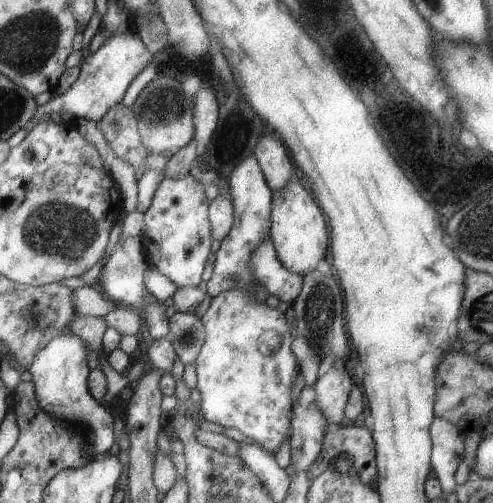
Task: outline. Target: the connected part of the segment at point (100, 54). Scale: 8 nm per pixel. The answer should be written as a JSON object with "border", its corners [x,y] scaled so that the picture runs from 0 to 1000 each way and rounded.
{"border":[[[262,64],[249,70],[229,68],[187,109],[170,105],[156,157],[130,185],[110,185],[101,201],[81,209],[81,221],[73,221],[73,237],[65,237],[65,249],[75,249],[89,227],[108,223],[140,225],[156,239],[197,247],[221,213],[243,205],[268,157],[304,125],[300,97],[276,66]]]}

